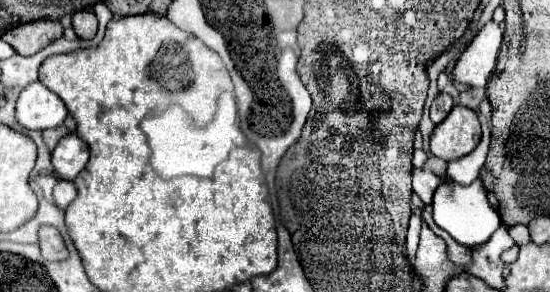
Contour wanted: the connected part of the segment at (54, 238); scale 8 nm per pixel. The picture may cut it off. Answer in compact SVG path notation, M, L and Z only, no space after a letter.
M45 226L45 228L41 228L39 234L41 234L41 240L39 240L41 254L45 260L67 260L69 252L67 252L67 246L57 228Z

